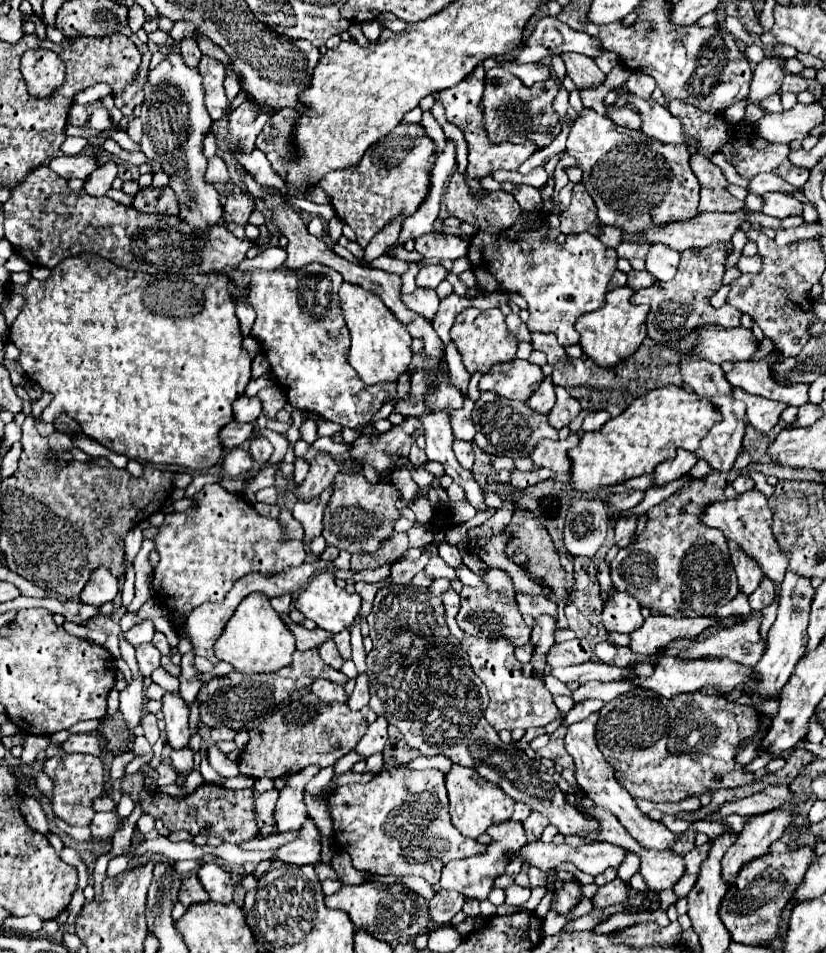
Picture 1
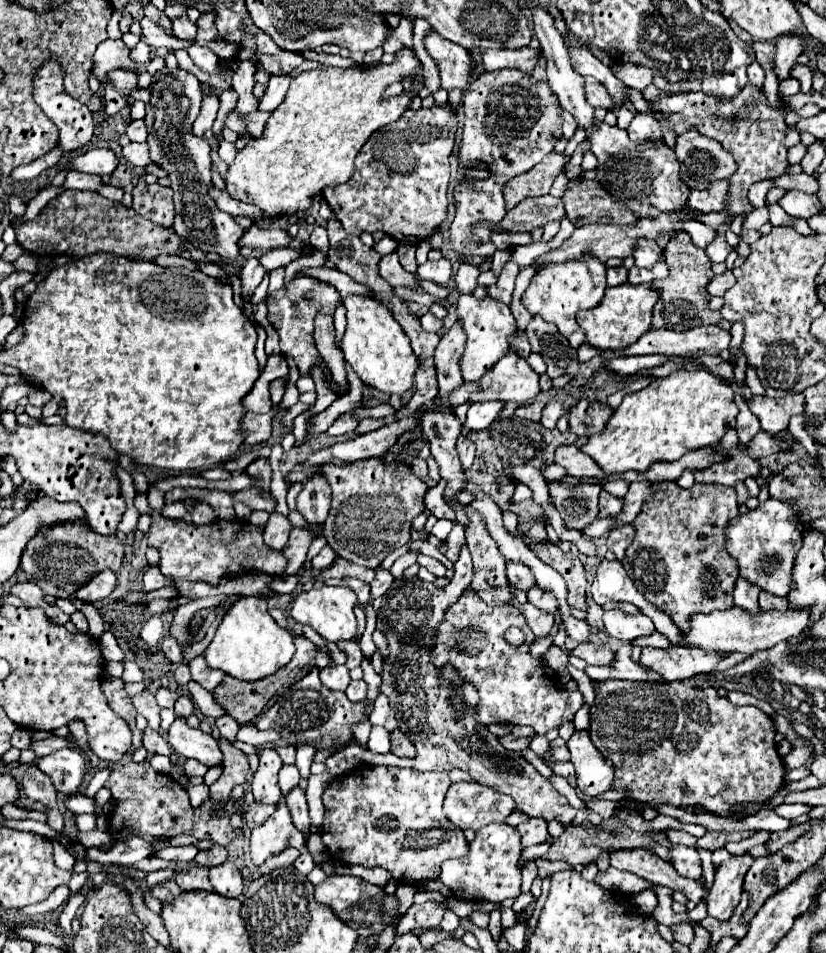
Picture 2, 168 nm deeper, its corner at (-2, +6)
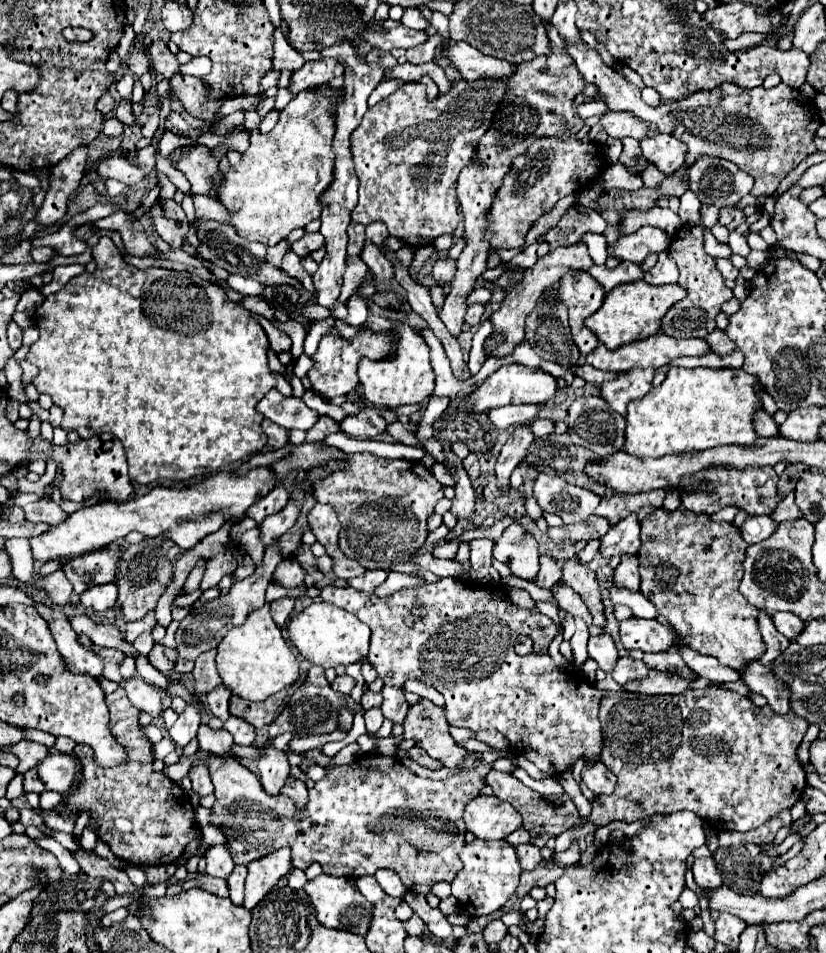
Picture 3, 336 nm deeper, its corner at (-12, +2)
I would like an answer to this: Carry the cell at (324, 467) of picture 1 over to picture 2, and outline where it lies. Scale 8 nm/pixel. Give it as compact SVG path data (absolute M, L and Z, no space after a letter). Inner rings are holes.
M314 473L298 493L296 507L308 523L324 523L330 511L330 497L332 493L330 485L326 485L326 477L322 477L322 473Z

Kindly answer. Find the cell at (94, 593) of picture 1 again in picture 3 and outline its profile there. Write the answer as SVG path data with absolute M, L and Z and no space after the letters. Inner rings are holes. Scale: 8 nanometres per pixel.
M108 583L108 585L96 585L88 591L82 593L82 599L80 603L84 607L90 607L94 611L106 611L106 609L112 609L116 605L116 585L114 583Z

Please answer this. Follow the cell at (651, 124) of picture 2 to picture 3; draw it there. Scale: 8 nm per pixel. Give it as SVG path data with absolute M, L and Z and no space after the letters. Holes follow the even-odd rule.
M658 133L654 137L642 139L642 153L644 157L658 167L664 175L672 175L680 165L684 165L686 157L686 145L682 141L676 141L670 135Z

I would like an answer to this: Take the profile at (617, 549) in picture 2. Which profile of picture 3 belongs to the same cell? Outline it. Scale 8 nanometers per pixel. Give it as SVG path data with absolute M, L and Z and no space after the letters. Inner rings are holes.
M622 557L620 565L614 571L614 583L620 589L628 589L628 591L640 589L640 573L638 573L638 559L636 557Z

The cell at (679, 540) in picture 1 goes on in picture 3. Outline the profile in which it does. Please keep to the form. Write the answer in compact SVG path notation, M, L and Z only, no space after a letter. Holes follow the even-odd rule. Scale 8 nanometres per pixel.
M656 509L642 521L642 547L638 551L642 575L640 591L644 597L654 603L658 613L668 619L694 651L716 657L722 665L732 667L738 673L742 673L750 661L758 661L764 655L764 641L758 631L758 609L748 605L738 591L746 547L740 529L732 523L710 523L708 515L696 515L682 509L676 509L674 513Z

